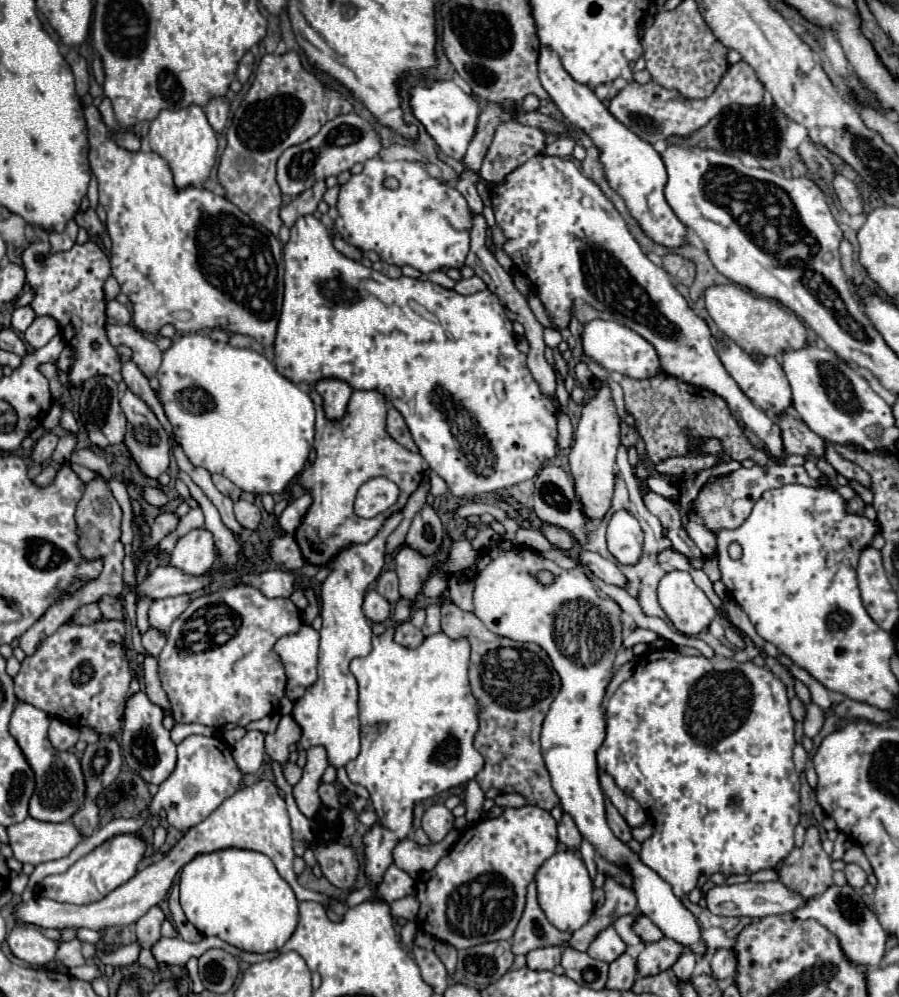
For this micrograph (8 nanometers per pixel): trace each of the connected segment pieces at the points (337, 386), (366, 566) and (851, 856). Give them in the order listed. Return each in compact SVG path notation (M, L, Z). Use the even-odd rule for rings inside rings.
M323 378L315 384L315 390L323 396L323 406L325 406L325 414L335 420L341 418L347 410L347 402L351 398L353 388L337 378Z
M402 512L391 515L378 534L365 544L349 544L327 564L329 576L321 584L321 646L319 646L319 678L307 688L303 698L295 702L293 718L301 726L301 746L325 746L329 764L335 768L345 766L359 754L359 720L357 720L357 682L349 672L349 662L355 656L367 656L371 652L371 624L365 618L361 606L367 586L381 574L385 564L385 545L388 536L403 519Z
M853 844L847 852L845 852L845 856L843 856L843 860L845 862L853 862L853 864L859 864L867 874L871 874L871 864L867 862L867 858L865 858L865 854L861 852L861 848L857 846L857 844Z

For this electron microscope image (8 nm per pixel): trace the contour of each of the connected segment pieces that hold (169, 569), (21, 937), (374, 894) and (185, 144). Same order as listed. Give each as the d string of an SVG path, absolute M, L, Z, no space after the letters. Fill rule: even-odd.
M165 564L157 566L149 578L135 586L137 594L147 594L149 598L169 598L169 596L179 596L179 594L193 594L201 588L207 588L213 582L213 572L205 572L201 576L189 576L183 570Z
M15 926L7 936L7 944L19 960L23 960L31 966L45 966L47 962L51 962L55 958L59 944L65 940L71 940L71 934L67 934L67 932L73 932L73 938L77 938L77 928L65 930L65 934L61 934L61 938L51 940L41 930L29 930L23 926Z
M391 864L385 874L383 880L379 884L369 884L363 886L359 890L353 890L351 896L347 898L347 906L357 906L369 900L381 900L385 904L391 904L399 898L405 898L409 894L415 894L415 882L409 874L405 874L403 870L399 870L395 864Z
M191 104L183 110L161 110L159 116L151 122L147 140L151 150L169 162L173 180L179 188L197 186L209 178L217 154L217 134L207 122L205 110L201 106Z

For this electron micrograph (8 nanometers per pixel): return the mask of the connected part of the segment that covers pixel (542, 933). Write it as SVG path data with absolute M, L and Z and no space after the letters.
M535 882L527 886L527 904L525 912L519 920L519 926L511 938L515 954L527 954L533 948L543 948L549 944L561 946L571 936L567 932L559 932L545 916L541 906L537 904L537 888Z

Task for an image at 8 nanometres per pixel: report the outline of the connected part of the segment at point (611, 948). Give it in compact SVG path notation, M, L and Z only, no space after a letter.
M610 924L595 936L595 940L589 944L587 954L591 958L603 960L603 962L613 962L615 958L619 958L625 952L625 948L627 946L623 944L623 940L619 938L619 934L615 932L615 928Z

